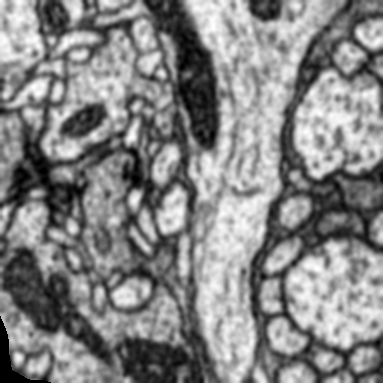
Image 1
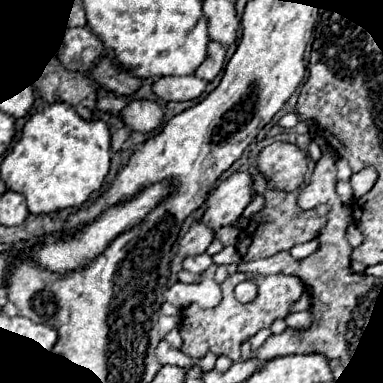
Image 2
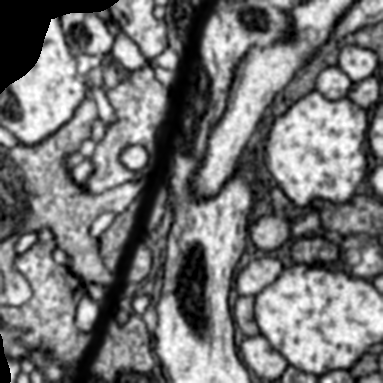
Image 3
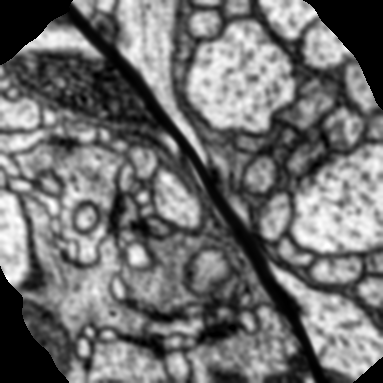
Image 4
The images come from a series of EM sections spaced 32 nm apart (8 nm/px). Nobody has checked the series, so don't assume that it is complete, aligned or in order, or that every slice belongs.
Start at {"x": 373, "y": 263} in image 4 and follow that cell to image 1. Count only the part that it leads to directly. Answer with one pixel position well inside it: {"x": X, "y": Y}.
{"x": 326, "y": 361}

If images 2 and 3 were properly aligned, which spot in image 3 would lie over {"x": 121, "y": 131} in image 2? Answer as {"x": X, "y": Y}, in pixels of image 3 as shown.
{"x": 281, "y": 207}

